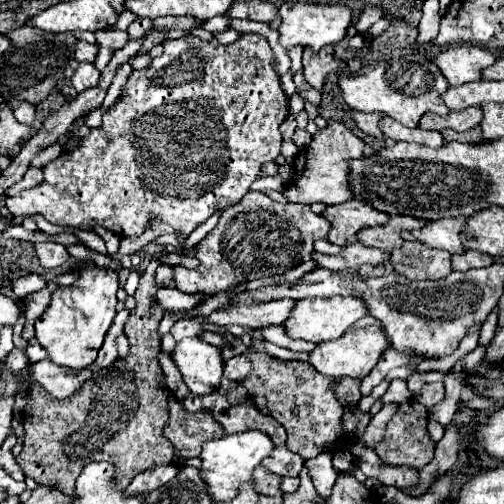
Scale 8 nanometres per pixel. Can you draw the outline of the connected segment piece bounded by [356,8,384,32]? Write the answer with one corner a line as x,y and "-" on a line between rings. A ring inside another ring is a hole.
368,8
368,10
364,10
364,14
360,16
360,20
358,20
358,24
356,24
358,32
366,32
366,30
368,30
374,22
378,22
382,16
384,16
384,14
382,14
382,10
378,10
378,8

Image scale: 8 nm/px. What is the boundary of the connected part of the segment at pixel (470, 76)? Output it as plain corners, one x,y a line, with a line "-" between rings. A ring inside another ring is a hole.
472,44
452,46
434,56
436,66
440,68
450,86
462,86
466,82
480,80
480,70
492,66
494,60
494,54

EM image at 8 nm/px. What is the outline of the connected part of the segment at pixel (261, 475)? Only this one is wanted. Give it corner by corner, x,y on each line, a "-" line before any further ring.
258,468
258,470
254,470
254,474
252,474
252,482
256,484
256,488
262,492
262,494
282,494
280,492
280,476
276,476
276,474
272,474
270,470
266,470
266,468

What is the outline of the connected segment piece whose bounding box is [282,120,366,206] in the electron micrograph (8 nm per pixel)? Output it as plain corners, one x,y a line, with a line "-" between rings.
330,120
326,128
318,130
312,136
312,142
308,148
304,148
296,160
294,160
294,178
288,182
288,186
282,190
288,202
300,202
300,204
342,204
348,202
352,196
352,190
348,186
348,160
362,158
366,152
366,144
354,136
342,122

